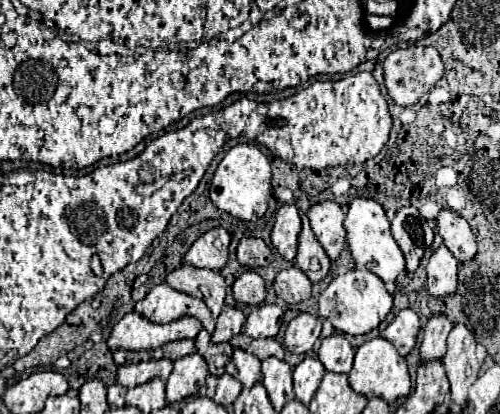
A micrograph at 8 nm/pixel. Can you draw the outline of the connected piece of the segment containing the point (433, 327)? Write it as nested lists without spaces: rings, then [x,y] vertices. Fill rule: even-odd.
[[[433,314],[425,326],[423,344],[421,344],[421,358],[425,358],[425,360],[443,358],[445,340],[447,340],[451,328],[453,328],[453,324],[445,314]]]

